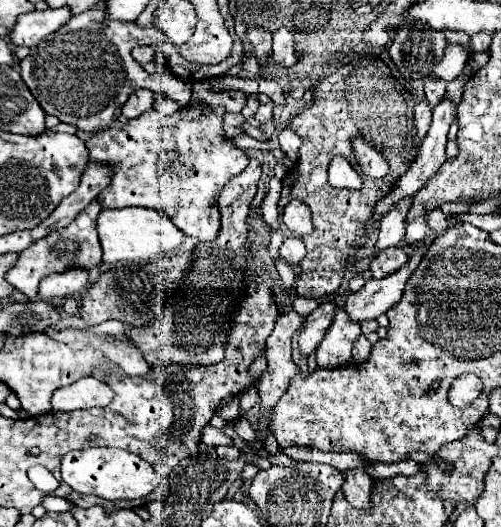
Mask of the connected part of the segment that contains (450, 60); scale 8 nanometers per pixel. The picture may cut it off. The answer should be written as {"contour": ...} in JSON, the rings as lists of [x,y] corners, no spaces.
{"contour":[[[448,45],[446,51],[444,51],[442,61],[434,67],[430,77],[450,83],[450,81],[454,81],[462,73],[464,63],[466,63],[466,51],[460,49],[458,45]]]}

